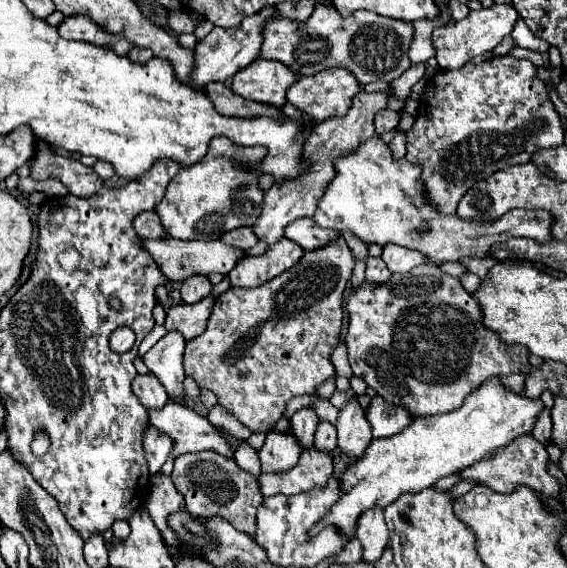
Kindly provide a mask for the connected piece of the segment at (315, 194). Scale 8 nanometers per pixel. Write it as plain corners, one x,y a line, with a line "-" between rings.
357,93
353,97
353,105
347,111
347,115
343,117
331,117
323,123
313,125
311,135
305,139
303,143
303,161
307,163
307,171
303,171
301,175
297,175
295,179
287,179
287,181
277,181
271,185
271,189
265,191
265,201
263,201
263,213
257,221
255,235
261,241
267,241
269,245
277,243
283,237
283,229
299,219
299,217
313,217
313,213
317,211
317,203
323,197
325,189
329,187
329,183
335,177
335,161
339,157
345,157
349,153
355,153
359,145
363,145
367,139
371,139
375,135
373,129
373,117
379,109
387,107
387,97
389,93

